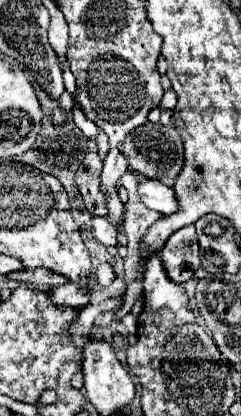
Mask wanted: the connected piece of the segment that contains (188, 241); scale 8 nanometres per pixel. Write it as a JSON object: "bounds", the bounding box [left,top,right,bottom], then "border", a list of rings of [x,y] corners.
{"bounds":[159,225,201,283],"border":[[[185,225],[183,229],[175,231],[159,251],[163,265],[167,267],[167,275],[177,283],[183,283],[193,277],[193,271],[201,265],[199,259],[199,243],[195,225]]]}

